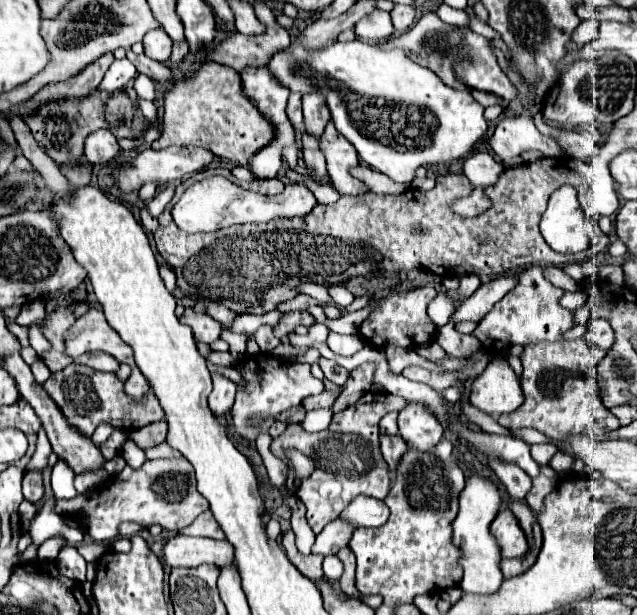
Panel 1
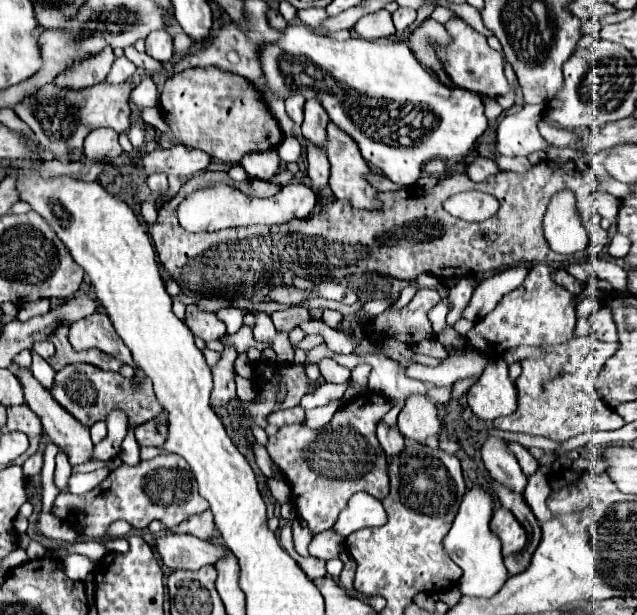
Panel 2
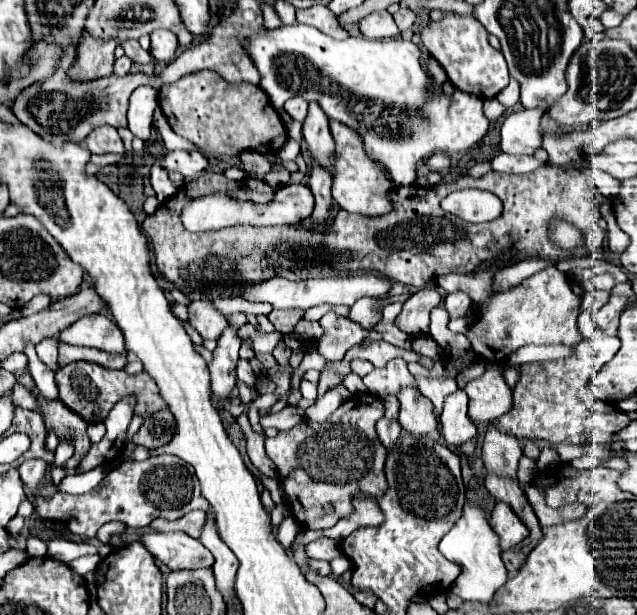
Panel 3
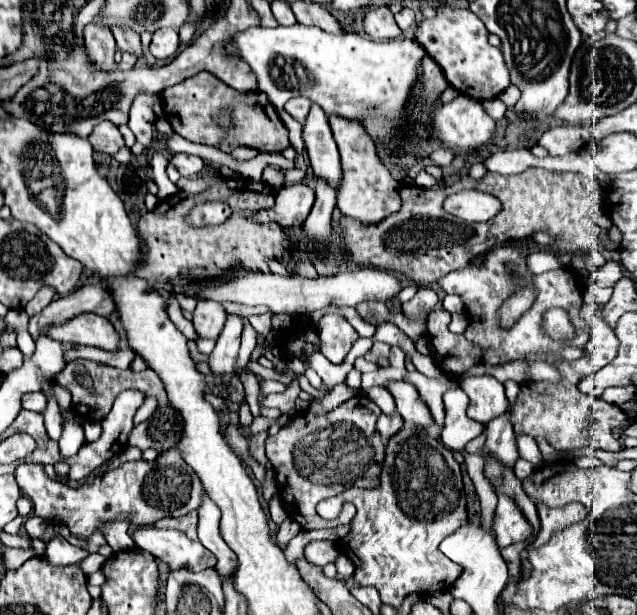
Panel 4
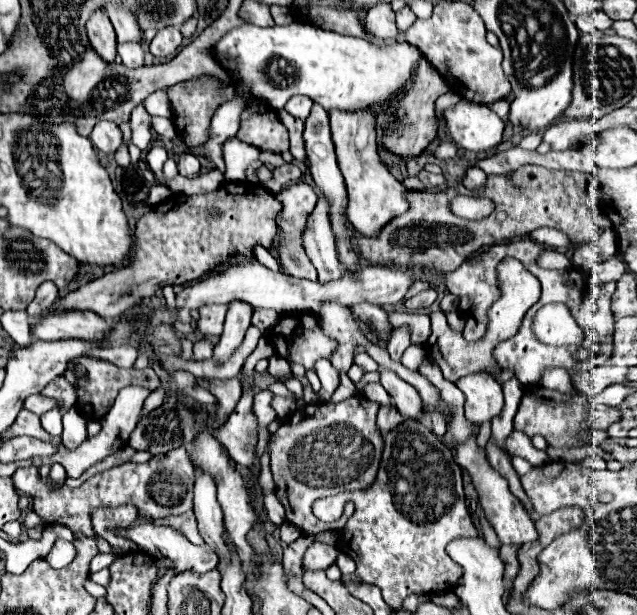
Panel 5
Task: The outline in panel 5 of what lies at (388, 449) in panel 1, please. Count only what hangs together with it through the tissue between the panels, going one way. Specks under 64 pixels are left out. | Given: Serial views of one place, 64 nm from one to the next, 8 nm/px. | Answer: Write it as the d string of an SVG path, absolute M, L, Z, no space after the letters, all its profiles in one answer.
M380 408L378 410L378 428L382 434L394 430L400 422L404 422L404 418L398 414L396 408Z

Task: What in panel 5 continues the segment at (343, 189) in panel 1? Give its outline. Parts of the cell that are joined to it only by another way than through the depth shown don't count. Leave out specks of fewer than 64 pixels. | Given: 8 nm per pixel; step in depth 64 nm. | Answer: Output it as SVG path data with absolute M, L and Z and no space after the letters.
M330 110L330 128L332 128L332 140L336 146L340 170L346 182L348 222L364 236L376 236L386 222L408 210L408 202L404 198L406 188L380 162L380 156L376 152L378 148L376 122L370 112L348 114L348 112Z

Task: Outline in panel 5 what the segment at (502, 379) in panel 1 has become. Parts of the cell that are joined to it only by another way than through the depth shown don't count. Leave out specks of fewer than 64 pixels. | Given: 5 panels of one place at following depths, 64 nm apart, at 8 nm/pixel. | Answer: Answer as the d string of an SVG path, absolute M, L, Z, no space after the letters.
M484 372L468 374L460 378L456 386L466 394L464 412L470 422L482 424L502 412L504 406L502 384L498 384L490 374Z

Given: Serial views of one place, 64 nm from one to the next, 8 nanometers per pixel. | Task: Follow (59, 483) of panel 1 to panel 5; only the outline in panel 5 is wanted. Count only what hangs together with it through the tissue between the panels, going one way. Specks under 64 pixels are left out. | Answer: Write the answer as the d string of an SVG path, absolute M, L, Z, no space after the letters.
M76 406L64 414L64 432L62 432L62 444L66 450L78 448L86 440L86 418L80 414Z

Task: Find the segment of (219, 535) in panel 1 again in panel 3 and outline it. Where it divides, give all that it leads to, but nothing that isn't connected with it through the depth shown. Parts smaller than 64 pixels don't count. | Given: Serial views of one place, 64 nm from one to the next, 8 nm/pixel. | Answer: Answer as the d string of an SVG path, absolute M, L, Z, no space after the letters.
M192 510L192 514L186 514L184 518L176 522L164 522L164 520L154 520L150 528L154 532L186 532L192 538L200 538L202 526L206 524L208 514L202 510Z

